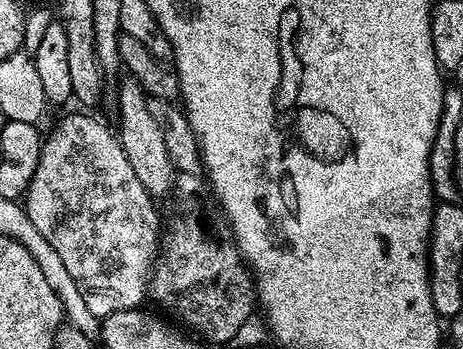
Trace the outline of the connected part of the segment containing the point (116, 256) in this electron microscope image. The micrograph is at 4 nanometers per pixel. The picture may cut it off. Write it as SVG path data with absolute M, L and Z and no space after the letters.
M91 113L83 114L87 115L65 116L56 127L55 136L44 142L43 155L39 158L37 173L33 173L33 181L25 196L25 206L29 221L33 221L37 233L41 233L41 237L45 237L45 241L49 241L49 245L53 245L53 249L57 251L57 257L61 257L65 269L69 269L73 281L77 281L77 285L85 297L85 305L89 305L89 313L93 313L101 321L107 315L118 311L133 311L144 306L143 298L146 300L149 295L153 264L161 251L161 227L159 231L159 215L155 212L156 200L145 189L145 185L141 185L141 181L137 181L137 173L133 173L133 165L129 165L129 157L125 157L125 149L119 143L118 134L112 128L110 131L101 120L94 119Z

